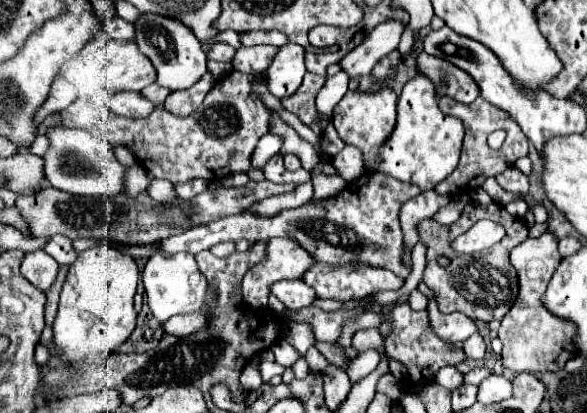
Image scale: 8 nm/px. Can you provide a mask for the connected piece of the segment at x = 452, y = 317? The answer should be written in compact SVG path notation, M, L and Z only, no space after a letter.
M429 300L428 318L433 332L447 342L465 342L469 336L477 332L475 320L471 320L463 312L453 312L453 314L443 314L439 312L435 300Z

